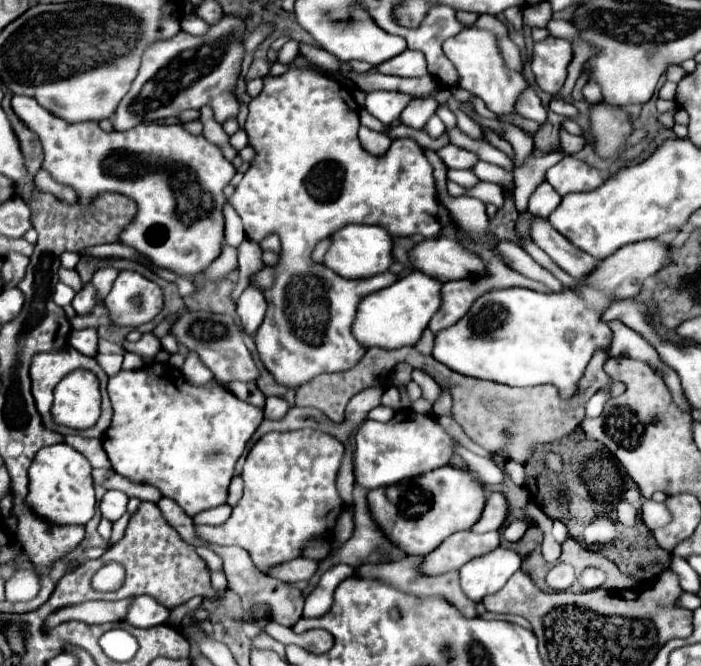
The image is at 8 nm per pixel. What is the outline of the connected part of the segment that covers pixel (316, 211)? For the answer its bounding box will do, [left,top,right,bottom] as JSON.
[229,68,457,388]

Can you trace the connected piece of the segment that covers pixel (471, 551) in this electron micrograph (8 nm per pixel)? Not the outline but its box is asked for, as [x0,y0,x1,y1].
[421,530,499,576]

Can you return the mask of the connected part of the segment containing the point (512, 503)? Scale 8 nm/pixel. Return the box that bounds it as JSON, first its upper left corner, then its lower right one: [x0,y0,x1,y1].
[493,478,529,526]

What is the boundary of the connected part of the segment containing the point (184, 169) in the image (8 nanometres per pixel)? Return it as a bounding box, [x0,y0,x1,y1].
[13,96,235,276]

